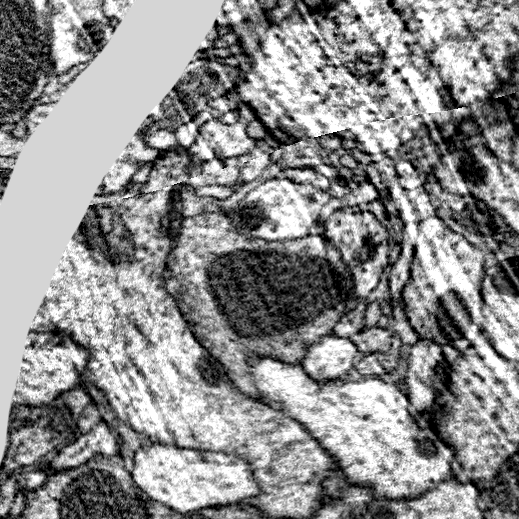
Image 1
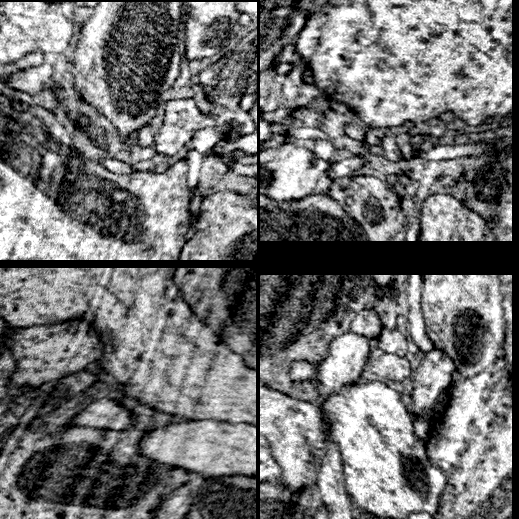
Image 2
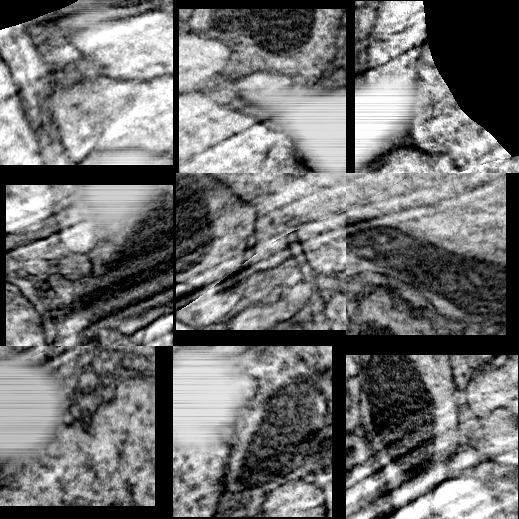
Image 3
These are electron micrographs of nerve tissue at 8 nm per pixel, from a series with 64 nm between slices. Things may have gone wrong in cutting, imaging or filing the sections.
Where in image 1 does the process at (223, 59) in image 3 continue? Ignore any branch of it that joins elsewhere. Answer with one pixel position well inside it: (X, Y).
(186, 480)

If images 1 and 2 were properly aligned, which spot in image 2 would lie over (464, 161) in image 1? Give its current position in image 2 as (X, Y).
(487, 141)

